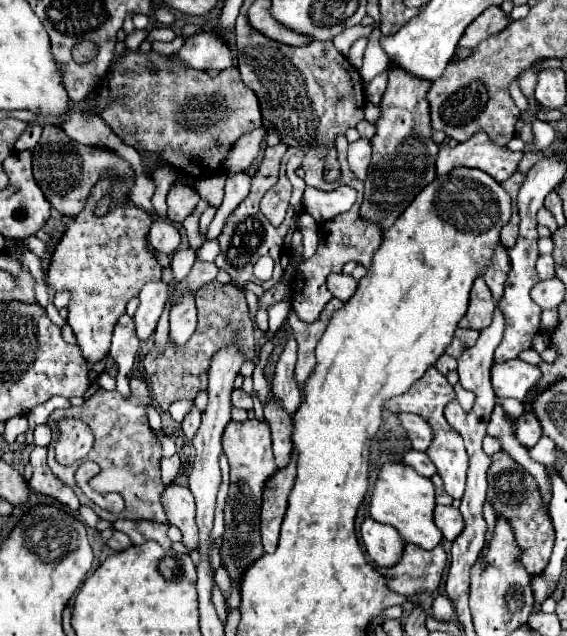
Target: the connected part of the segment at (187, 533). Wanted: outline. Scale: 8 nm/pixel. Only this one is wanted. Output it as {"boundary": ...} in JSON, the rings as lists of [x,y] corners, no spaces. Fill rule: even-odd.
{"boundary":[[[172,483],[162,493],[162,505],[170,525],[176,525],[182,531],[182,543],[190,551],[198,549],[198,527],[196,527],[196,507],[194,497],[188,487]]]}

